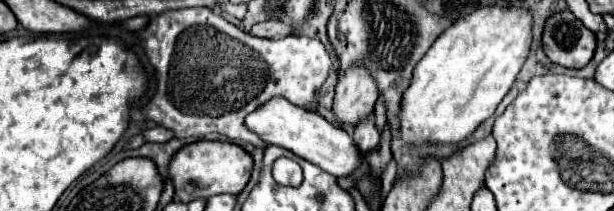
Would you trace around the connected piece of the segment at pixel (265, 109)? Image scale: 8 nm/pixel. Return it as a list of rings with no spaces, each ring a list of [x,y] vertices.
[[[273,98],[267,104],[259,106],[255,112],[251,112],[247,116],[245,124],[253,132],[257,132],[267,144],[275,144],[275,146],[283,146],[283,148],[291,150],[295,156],[309,160],[311,164],[319,166],[321,170],[325,170],[327,174],[331,174],[335,178],[349,178],[363,164],[361,150],[357,150],[357,144],[343,128],[327,122],[325,118],[321,118],[315,112],[311,114],[305,108],[297,108],[295,104],[287,102],[285,98]]]

